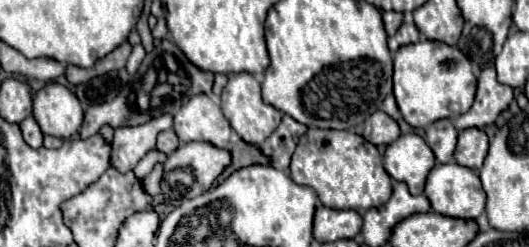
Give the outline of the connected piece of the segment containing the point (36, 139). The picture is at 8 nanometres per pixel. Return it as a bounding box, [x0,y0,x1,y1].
[19,115,43,149]

